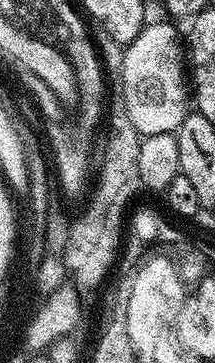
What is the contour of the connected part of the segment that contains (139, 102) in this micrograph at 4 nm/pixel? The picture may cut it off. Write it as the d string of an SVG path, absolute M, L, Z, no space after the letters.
M145 22L143 29L124 47L122 69L118 72L118 79L124 82L122 94L126 113L130 113L130 121L134 121L134 129L138 129L140 136L154 133L174 133L182 125L182 121L190 114L190 79L186 74L186 47L182 42L182 35L176 32L177 24Z

